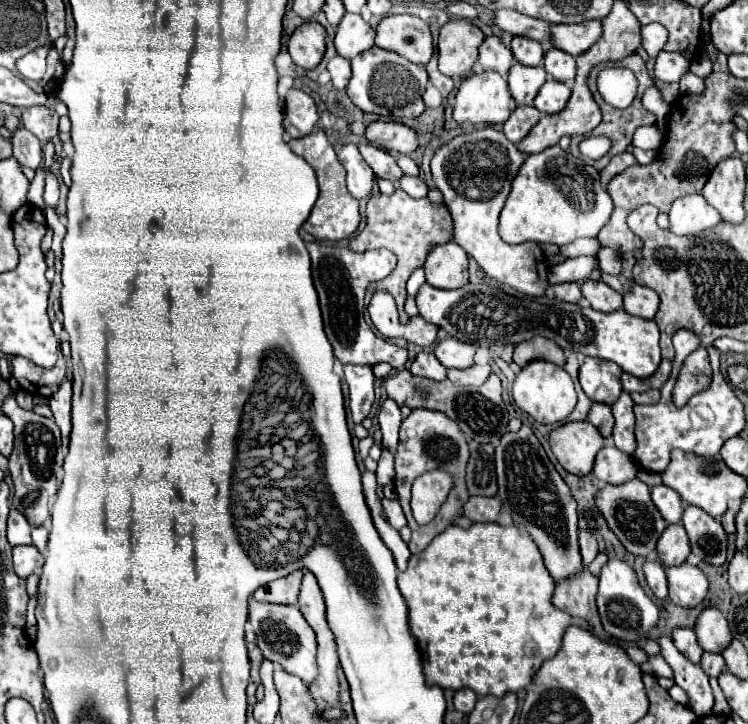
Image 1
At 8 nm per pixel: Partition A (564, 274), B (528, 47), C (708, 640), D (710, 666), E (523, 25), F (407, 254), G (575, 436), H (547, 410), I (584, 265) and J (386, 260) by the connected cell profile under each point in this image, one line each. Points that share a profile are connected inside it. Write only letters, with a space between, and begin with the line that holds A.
A I
B
C
D
E
F
G
H
J

